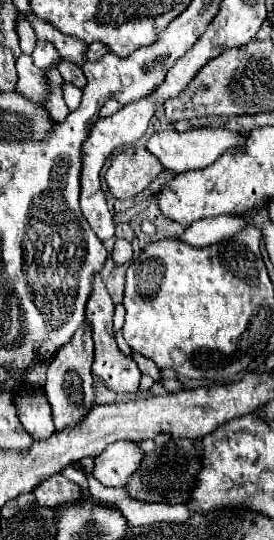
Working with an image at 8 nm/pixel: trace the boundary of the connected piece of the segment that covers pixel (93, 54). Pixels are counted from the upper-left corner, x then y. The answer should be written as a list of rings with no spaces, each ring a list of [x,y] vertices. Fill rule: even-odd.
[[[95,41],[95,43],[91,43],[91,45],[89,45],[87,59],[89,59],[89,61],[97,61],[97,59],[101,59],[101,57],[103,57],[103,55],[107,55],[107,53],[109,53],[109,49],[105,47],[105,43]]]

